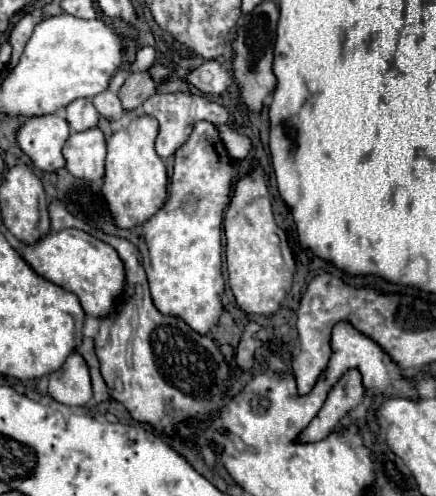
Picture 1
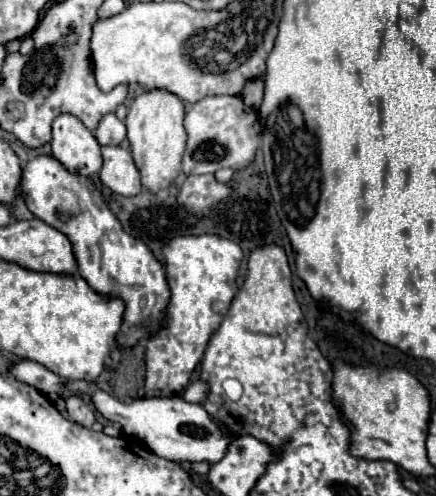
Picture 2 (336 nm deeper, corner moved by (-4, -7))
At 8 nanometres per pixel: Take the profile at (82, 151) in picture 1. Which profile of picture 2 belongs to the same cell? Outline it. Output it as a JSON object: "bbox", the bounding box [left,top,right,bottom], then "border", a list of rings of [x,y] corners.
{"bbox":[100,146,142,196],"border":[[[102,146],[102,170],[100,182],[112,192],[122,196],[134,196],[142,190],[140,174],[134,166],[132,154],[122,146]]]}

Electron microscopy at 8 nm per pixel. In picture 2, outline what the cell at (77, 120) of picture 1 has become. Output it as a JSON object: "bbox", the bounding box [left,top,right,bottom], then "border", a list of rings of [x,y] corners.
{"bbox":[94,114,126,146],"border":[[[106,114],[98,128],[94,130],[94,136],[98,140],[100,146],[106,146],[106,144],[120,144],[124,138],[126,138],[126,128],[124,128],[124,122],[120,122],[114,114]]]}

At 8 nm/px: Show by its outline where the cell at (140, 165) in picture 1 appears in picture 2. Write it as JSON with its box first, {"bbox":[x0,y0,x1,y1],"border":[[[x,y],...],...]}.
{"bbox":[124,90,186,194],"border":[[[162,90],[138,94],[128,110],[124,124],[128,130],[130,152],[132,152],[134,164],[140,172],[142,186],[152,194],[168,188],[180,174],[180,168],[182,168],[180,160],[182,160],[182,152],[186,148],[186,130],[184,130],[182,122],[184,122],[182,100],[178,96],[174,96],[170,92],[162,92]]]}

